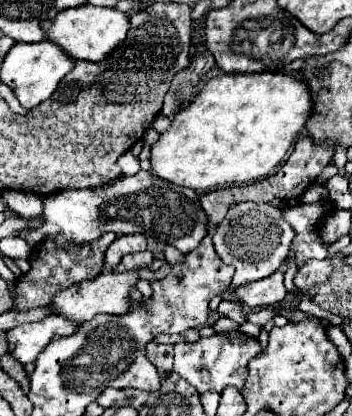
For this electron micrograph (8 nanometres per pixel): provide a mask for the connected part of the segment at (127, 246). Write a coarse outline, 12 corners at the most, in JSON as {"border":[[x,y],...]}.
{"border":[[120,235],[108,249],[104,269],[112,271],[128,253],[146,251],[146,237]]}

